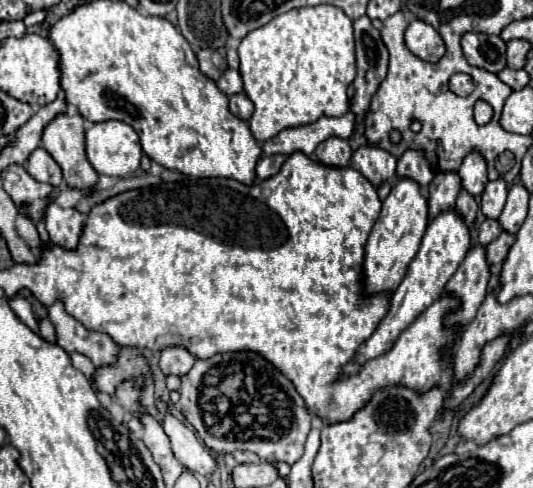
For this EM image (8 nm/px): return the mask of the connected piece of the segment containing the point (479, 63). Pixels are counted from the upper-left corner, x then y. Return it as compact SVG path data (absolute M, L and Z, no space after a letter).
M466 33L462 35L464 57L470 65L500 73L506 67L506 43L498 35Z

